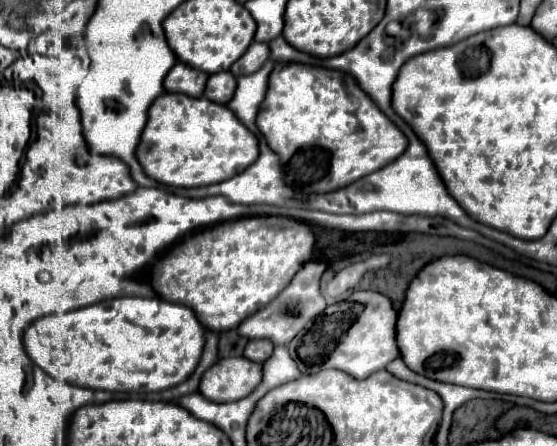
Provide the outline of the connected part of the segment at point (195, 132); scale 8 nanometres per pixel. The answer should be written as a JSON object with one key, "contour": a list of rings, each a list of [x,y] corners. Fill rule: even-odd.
{"contour":[[[163,93],[153,101],[135,151],[143,171],[157,183],[171,187],[203,187],[225,181],[225,177],[247,169],[257,155],[257,139],[225,105],[181,93]]]}

